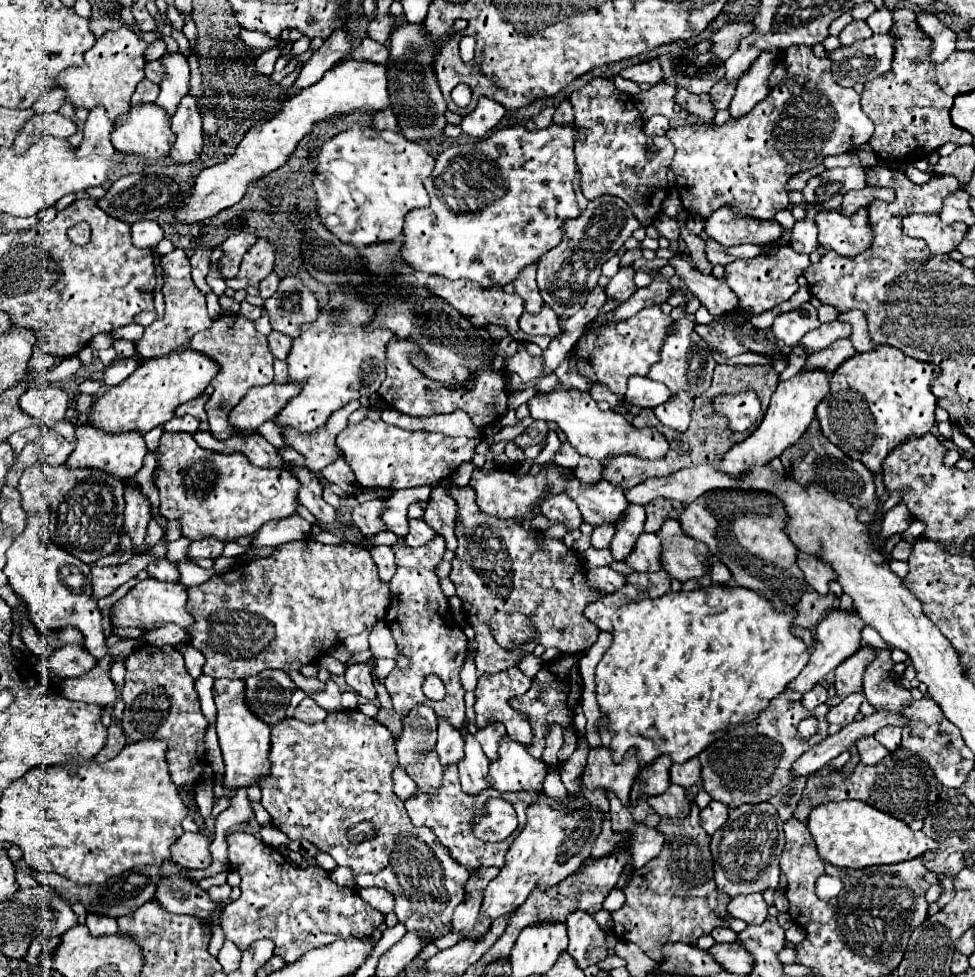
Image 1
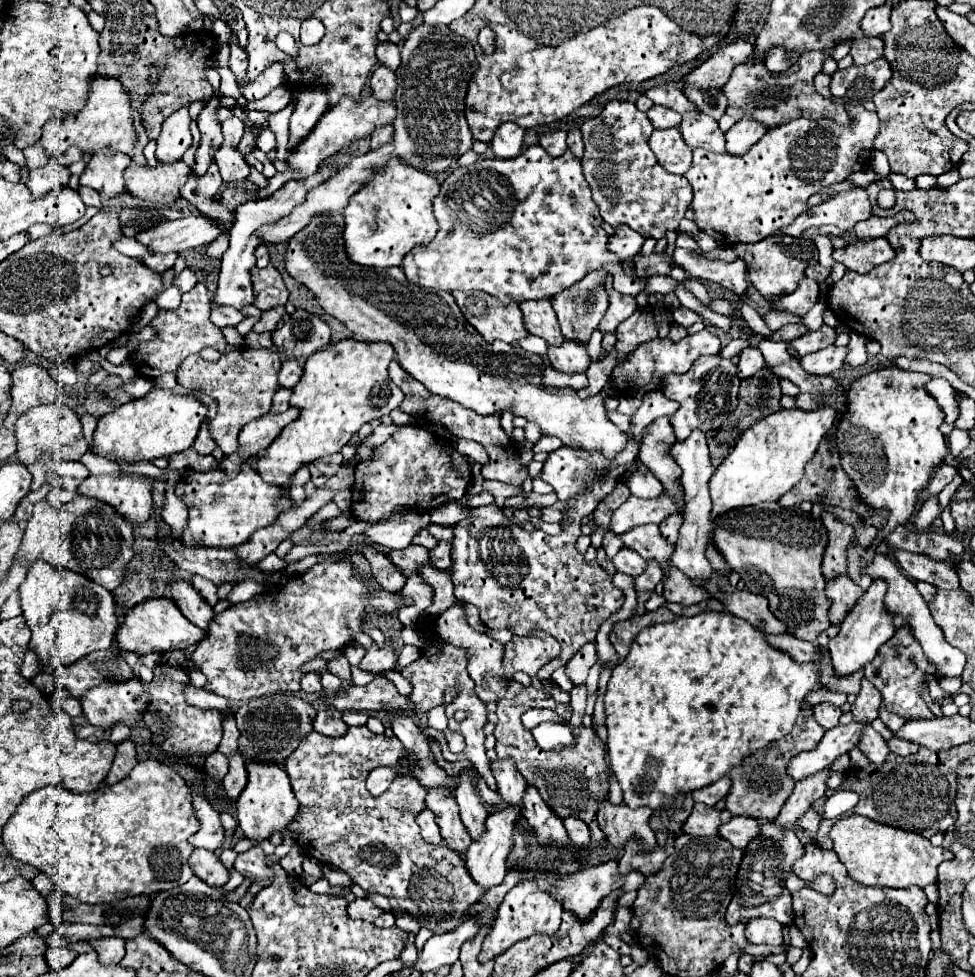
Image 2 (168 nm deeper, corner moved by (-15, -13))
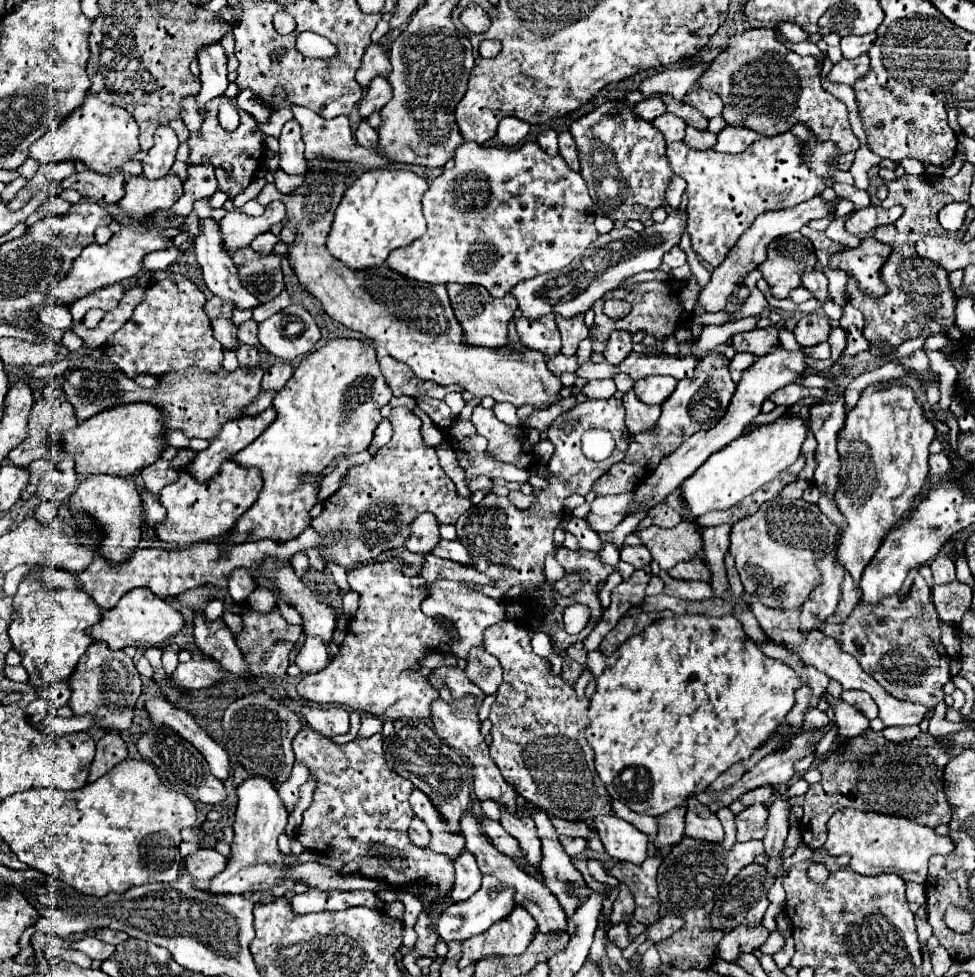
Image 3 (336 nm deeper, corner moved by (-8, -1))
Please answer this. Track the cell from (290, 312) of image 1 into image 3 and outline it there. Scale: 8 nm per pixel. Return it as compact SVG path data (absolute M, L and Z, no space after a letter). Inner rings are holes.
M291 305L259 323L261 345L283 361L311 353L319 339L315 319L301 305Z

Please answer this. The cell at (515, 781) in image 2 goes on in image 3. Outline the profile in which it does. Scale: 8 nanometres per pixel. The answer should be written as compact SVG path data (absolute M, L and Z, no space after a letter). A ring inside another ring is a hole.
M501 813L501 821L503 829L513 835L519 841L521 853L525 855L525 863L533 863L533 867L537 867L539 871L539 863L541 863L541 843L537 837L537 827L533 823L531 817L517 817L511 813Z

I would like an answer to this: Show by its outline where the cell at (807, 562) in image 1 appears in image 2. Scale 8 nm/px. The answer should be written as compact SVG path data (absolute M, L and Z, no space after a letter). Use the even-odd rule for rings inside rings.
M836 575L836 579L826 581L826 597L832 599L830 621L840 623L862 595L864 591L848 575Z

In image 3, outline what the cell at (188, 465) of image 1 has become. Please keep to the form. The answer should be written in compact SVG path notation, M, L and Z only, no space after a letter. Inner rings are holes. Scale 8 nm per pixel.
M227 459L219 467L219 473L207 483L197 483L187 471L181 471L181 477L161 491L159 501L167 509L167 517L155 525L155 535L157 539L179 547L221 537L231 531L235 521L257 501L259 491L261 473L257 469L239 467L231 459Z

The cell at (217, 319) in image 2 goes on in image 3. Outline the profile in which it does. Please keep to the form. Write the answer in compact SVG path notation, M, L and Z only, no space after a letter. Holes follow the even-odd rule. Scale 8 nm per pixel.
M215 319L213 323L213 335L221 343L223 351L237 351L239 339L237 339L237 327L231 319Z

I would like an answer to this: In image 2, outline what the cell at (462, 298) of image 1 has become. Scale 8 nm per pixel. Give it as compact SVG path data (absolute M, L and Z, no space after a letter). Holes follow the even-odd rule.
M452 291L452 295L468 323L474 325L488 343L496 339L512 343L528 337L518 303L500 305L496 297L484 291Z

